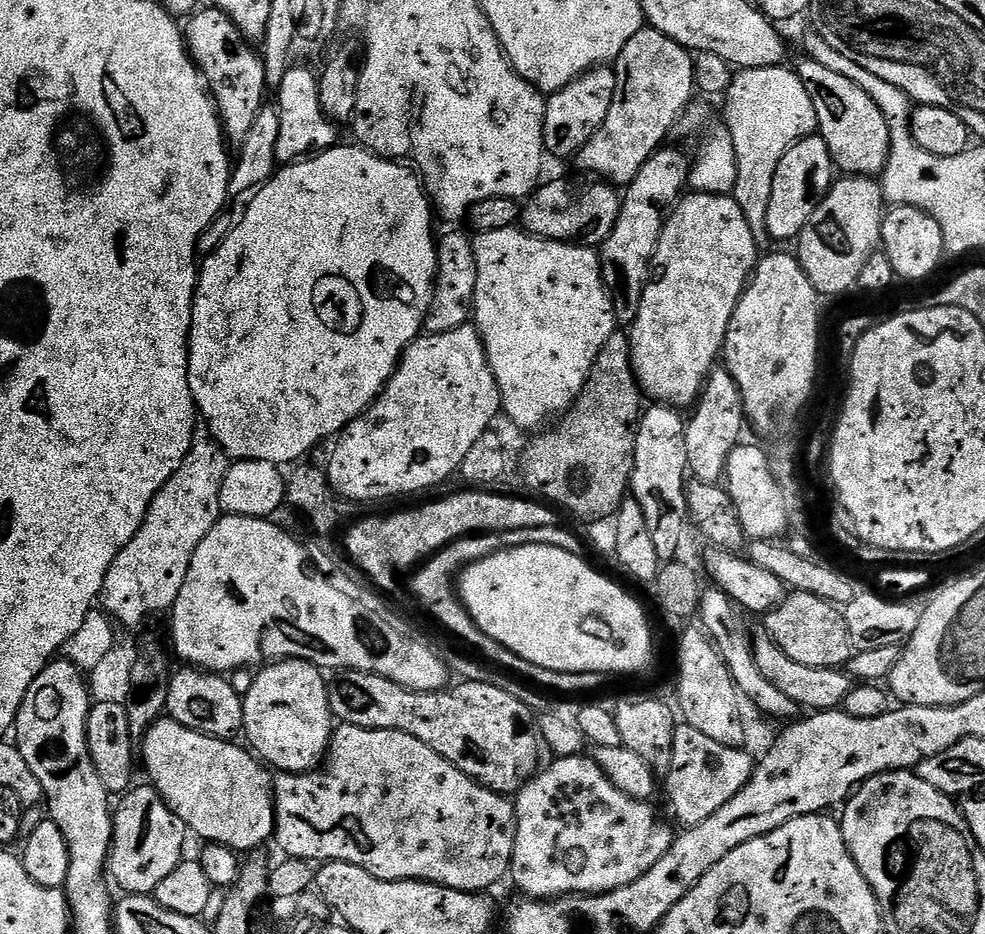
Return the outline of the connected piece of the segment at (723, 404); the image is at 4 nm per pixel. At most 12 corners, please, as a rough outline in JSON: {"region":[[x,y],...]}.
{"region":[[727,367],[709,372],[685,426],[688,472],[724,479],[746,428]]}

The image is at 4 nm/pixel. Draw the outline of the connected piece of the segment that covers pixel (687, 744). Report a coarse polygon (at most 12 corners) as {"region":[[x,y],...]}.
{"region":[[681,723],[662,792],[701,824],[752,776],[754,756]]}

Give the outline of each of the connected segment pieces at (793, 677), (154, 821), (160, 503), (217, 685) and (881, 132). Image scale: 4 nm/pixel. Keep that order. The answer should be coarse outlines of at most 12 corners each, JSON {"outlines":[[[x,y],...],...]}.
{"outlines":[[[766,631],[752,657],[770,686],[801,709],[839,709],[854,680],[844,668],[802,666]],[[155,788],[112,812],[106,872],[147,896],[181,862],[182,825]],[[193,443],[106,574],[102,608],[167,613],[222,515],[230,457]],[[188,666],[167,681],[167,715],[232,738],[244,702],[223,675]],[[809,58],[794,69],[844,174],[879,177],[890,126],[874,98]]]}

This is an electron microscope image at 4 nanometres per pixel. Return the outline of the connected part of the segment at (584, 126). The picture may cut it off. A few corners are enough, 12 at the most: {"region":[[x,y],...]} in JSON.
{"region":[[597,66],[544,105],[544,151],[575,157],[610,114],[616,74]]}

